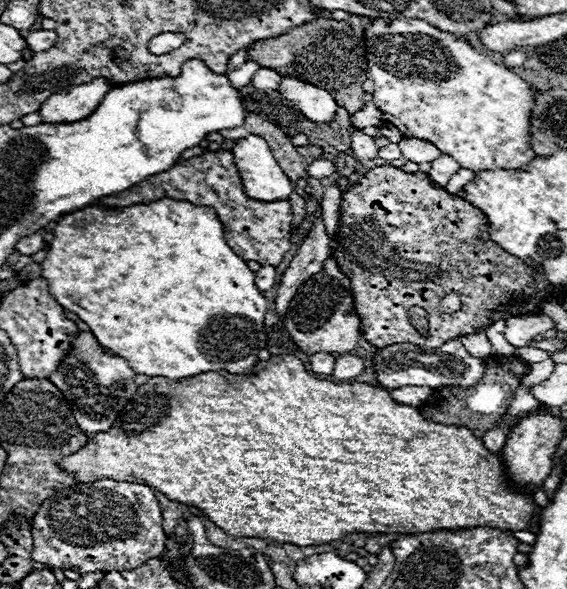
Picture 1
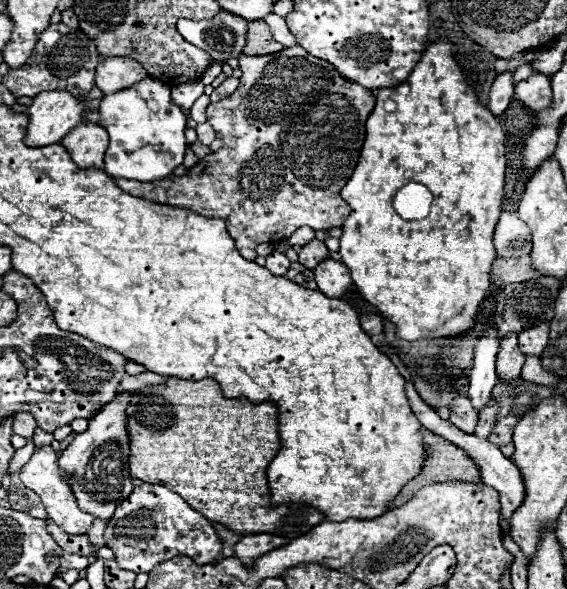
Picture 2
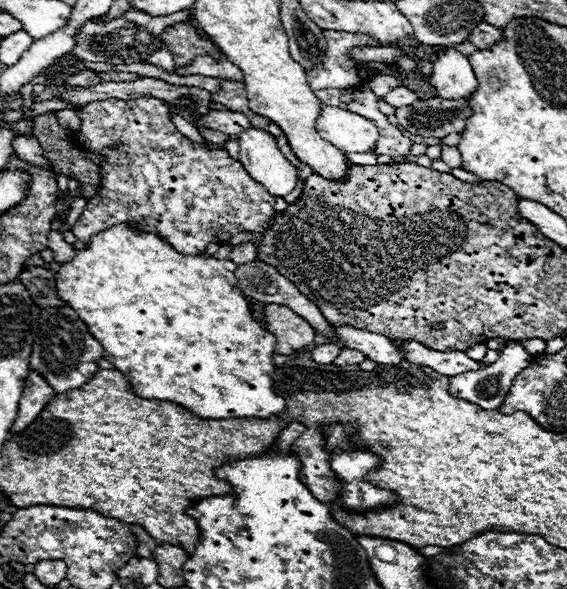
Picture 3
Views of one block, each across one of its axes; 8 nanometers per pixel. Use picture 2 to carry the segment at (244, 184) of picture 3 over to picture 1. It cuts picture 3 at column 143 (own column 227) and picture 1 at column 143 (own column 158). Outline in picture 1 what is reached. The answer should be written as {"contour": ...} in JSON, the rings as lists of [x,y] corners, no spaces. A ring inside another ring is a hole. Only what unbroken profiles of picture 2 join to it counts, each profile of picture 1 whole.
{"contour":[[[204,150],[200,156],[182,160],[174,164],[170,170],[162,174],[154,174],[154,178],[146,178],[146,182],[138,182],[138,186],[130,188],[130,194],[132,196],[126,196],[126,190],[122,194],[110,194],[110,198],[100,198],[98,204],[120,208],[130,204],[146,204],[166,196],[174,200],[186,200],[196,206],[214,208],[216,216],[224,226],[226,242],[244,260],[256,260],[262,266],[264,264],[278,266],[284,254],[290,250],[290,230],[292,230],[290,202],[288,200],[260,202],[248,198],[244,194],[242,178],[234,166],[234,158],[230,150],[218,150],[218,152]]]}

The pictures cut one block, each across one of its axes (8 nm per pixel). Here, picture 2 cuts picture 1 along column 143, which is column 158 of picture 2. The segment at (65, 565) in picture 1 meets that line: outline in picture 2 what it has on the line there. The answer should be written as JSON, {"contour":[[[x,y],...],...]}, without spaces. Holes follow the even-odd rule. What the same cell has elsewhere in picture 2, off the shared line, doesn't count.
{"contour":[[[140,484],[134,492],[116,508],[116,514],[108,520],[104,530],[106,546],[114,550],[116,562],[122,570],[152,572],[160,562],[174,556],[188,556],[198,566],[218,560],[222,542],[210,520],[192,510],[176,492],[160,484]]]}

